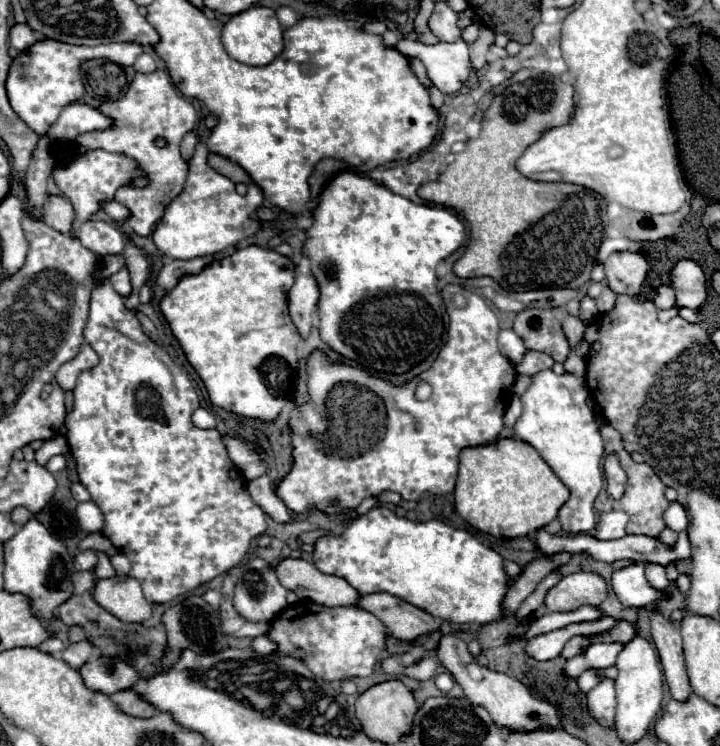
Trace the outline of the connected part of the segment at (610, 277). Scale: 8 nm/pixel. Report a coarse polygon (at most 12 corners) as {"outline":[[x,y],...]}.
{"outline":[[615,252],[603,268],[615,294],[637,296],[649,272],[639,252]]}

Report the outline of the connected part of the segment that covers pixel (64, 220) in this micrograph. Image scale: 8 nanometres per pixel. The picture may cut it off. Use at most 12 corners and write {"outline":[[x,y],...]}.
{"outline":[[47,196],[43,222],[57,232],[69,232],[75,210],[61,196]]}

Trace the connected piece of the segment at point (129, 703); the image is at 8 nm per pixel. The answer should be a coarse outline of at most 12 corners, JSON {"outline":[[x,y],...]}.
{"outline":[[133,690],[111,696],[131,716],[151,718],[157,708]]}

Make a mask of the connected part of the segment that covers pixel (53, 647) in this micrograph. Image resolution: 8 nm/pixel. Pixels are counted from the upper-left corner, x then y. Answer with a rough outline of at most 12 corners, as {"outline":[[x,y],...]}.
{"outline":[[47,638],[39,646],[45,654],[57,656],[63,650],[61,640]]}

